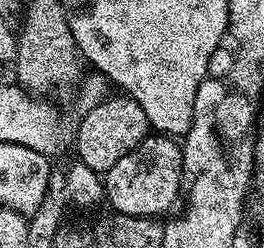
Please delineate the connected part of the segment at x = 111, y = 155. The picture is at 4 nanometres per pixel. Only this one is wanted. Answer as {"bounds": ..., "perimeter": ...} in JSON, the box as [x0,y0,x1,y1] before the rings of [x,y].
{"bounds":[74,95,150,174],"perimeter":[[[126,95],[114,96],[105,98],[101,104],[87,109],[83,113],[80,125],[74,128],[75,159],[101,174],[108,172],[110,166],[114,166],[120,159],[126,158],[126,154],[130,154],[150,132],[150,125],[142,106],[138,106],[138,102]]]}

